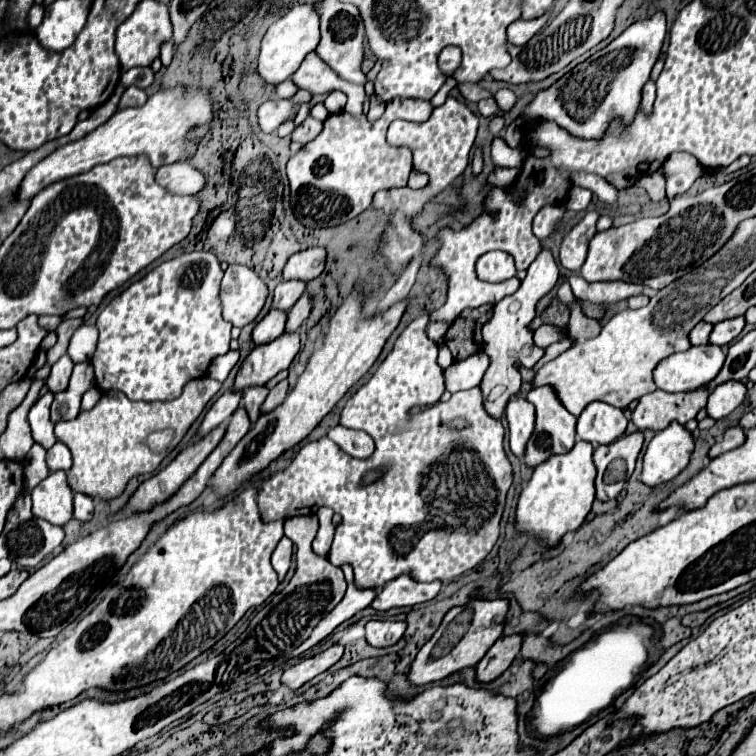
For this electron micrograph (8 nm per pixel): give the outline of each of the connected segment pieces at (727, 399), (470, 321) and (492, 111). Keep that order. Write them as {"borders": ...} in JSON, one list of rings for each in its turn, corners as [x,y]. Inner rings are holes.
{"borders":[[[[727,382],[727,384],[721,384],[717,386],[711,394],[709,394],[709,400],[707,400],[707,416],[713,418],[713,420],[721,420],[725,416],[729,416],[745,398],[745,384],[741,382]]],[[[485,304],[473,310],[463,310],[445,334],[445,344],[453,352],[453,360],[461,362],[483,350],[481,328],[493,316],[493,306]]],[[[493,98],[479,101],[478,110],[481,116],[485,116],[485,118],[493,118],[493,116],[497,116],[497,112],[499,112],[498,106],[495,104],[495,100]]]]}

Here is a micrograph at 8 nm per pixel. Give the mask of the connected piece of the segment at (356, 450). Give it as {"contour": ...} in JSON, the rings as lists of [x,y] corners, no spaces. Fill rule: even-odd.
{"contour":[[[335,426],[327,434],[341,450],[355,458],[367,458],[373,454],[373,440],[365,432],[359,430],[349,430],[343,426]]]}

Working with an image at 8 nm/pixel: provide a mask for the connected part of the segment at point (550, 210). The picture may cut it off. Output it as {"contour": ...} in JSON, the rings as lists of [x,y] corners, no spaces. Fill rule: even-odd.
{"contour":[[[559,204],[557,206],[545,206],[543,210],[539,210],[535,220],[533,220],[533,232],[535,232],[535,236],[545,238],[545,236],[553,234],[555,232],[555,224],[561,218],[561,214],[563,214],[563,210],[561,210]]]}

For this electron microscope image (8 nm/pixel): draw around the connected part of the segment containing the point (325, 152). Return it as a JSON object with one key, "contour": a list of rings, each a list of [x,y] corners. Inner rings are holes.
{"contour":[[[393,100],[391,104],[387,104],[385,114],[369,124],[369,132],[367,132],[367,118],[365,116],[351,116],[347,112],[341,114],[333,114],[325,120],[325,128],[323,132],[311,140],[309,144],[305,144],[289,162],[287,162],[287,176],[289,176],[289,184],[291,184],[291,206],[293,206],[293,214],[297,216],[297,220],[303,226],[309,228],[329,228],[329,226],[337,226],[343,224],[355,216],[359,216],[363,210],[367,210],[373,202],[373,194],[377,194],[379,190],[391,190],[391,188],[401,188],[407,186],[409,174],[411,174],[411,148],[407,146],[391,146],[387,142],[387,128],[393,120],[403,118],[409,122],[425,122],[427,116],[431,116],[433,112],[433,104],[431,102],[419,102],[419,100]],[[307,180],[311,182],[309,188],[311,192],[317,194],[317,198],[307,198]]]}

